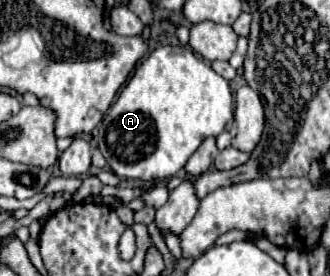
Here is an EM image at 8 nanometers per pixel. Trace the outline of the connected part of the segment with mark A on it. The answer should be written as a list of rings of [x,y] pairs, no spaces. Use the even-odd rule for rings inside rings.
[[[159,46],[137,66],[135,74],[121,90],[117,102],[105,114],[99,126],[99,150],[105,156],[109,168],[119,178],[161,182],[175,176],[205,138],[219,136],[231,118],[233,118],[233,94],[229,82],[217,72],[213,72],[213,68],[207,66],[189,48]]]

